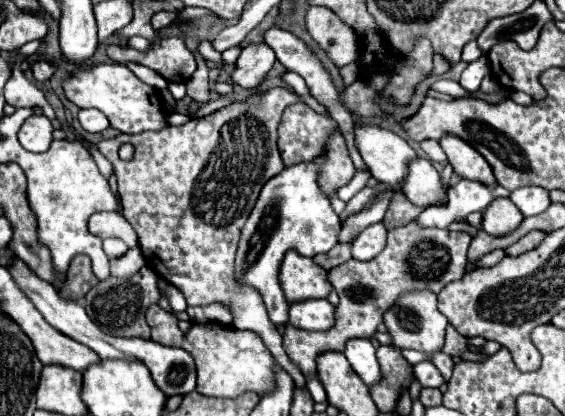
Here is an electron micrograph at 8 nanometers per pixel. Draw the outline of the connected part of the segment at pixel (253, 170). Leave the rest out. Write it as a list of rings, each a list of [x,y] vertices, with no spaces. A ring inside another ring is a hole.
[[[272,88],[266,94],[254,96],[248,102],[234,102],[210,116],[188,120],[182,126],[162,128],[162,176],[160,158],[156,160],[156,154],[152,158],[148,134],[118,134],[116,138],[100,140],[98,150],[114,166],[118,194],[124,206],[122,214],[138,234],[146,264],[162,280],[174,284],[184,294],[188,306],[212,302],[226,306],[236,318],[236,328],[256,332],[264,346],[276,356],[276,362],[292,376],[294,384],[302,388],[306,386],[306,378],[284,352],[282,336],[268,320],[260,294],[252,288],[240,290],[234,280],[234,256],[240,230],[262,186],[284,170],[276,146],[276,130],[284,108],[296,102],[302,102],[298,94],[286,88]],[[224,124],[226,136],[222,134]],[[122,144],[132,144],[136,150],[128,162],[118,158]]]

